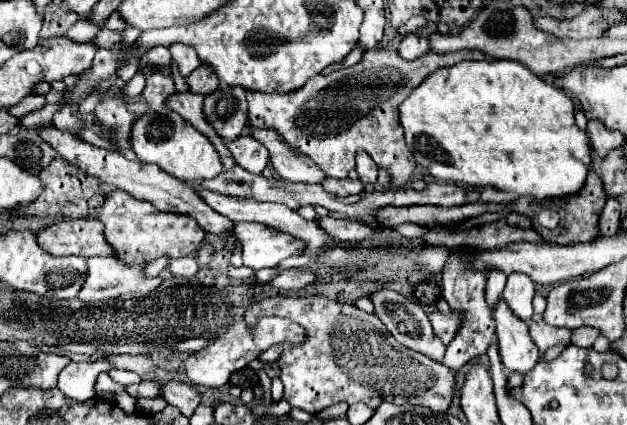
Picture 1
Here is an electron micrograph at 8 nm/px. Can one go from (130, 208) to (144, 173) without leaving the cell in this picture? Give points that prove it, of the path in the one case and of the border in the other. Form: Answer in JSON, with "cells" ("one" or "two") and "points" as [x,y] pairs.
{"cells":"two","points":[[117,189],[127,192],[127,194],[130,194],[137,200],[150,202],[161,212],[191,216],[206,233]]}

